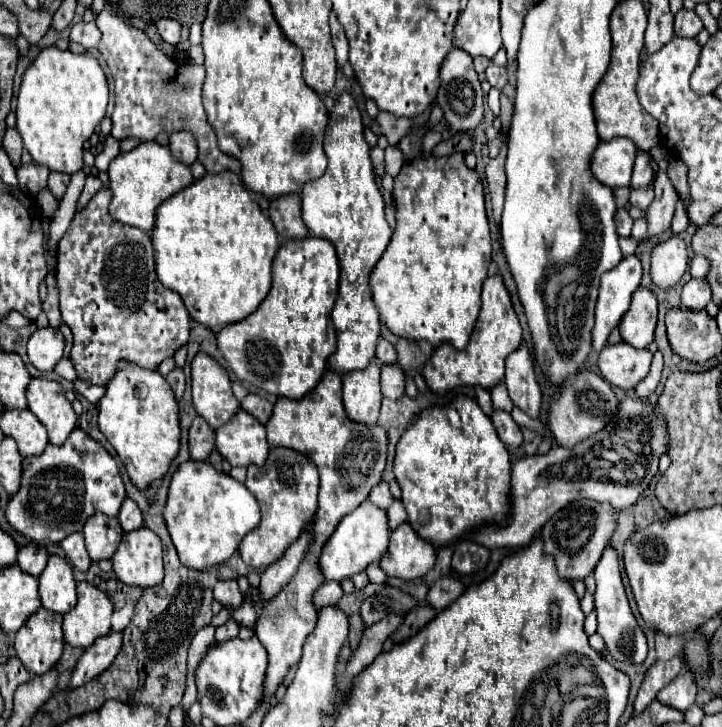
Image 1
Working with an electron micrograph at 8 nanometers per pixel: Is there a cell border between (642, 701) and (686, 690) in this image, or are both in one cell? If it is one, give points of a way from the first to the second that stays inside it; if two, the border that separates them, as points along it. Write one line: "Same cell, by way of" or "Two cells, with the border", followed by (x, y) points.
Two cells, with the border (657, 700), (658, 691), (660, 691), (662, 687), (666, 687), (666, 685), (669, 685), (682, 672), (682, 669), (684, 667)

